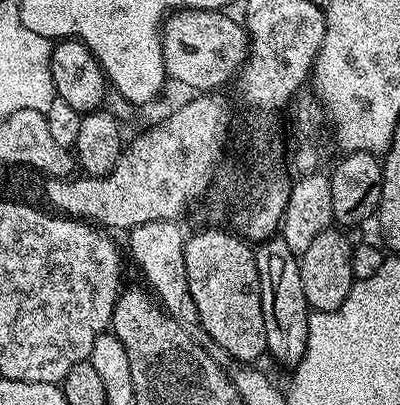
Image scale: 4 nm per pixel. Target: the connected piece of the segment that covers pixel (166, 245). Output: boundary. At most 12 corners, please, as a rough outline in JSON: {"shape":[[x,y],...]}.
{"shape":[[173,219],[126,232],[131,259],[164,311],[224,369],[233,360],[201,325]]}

